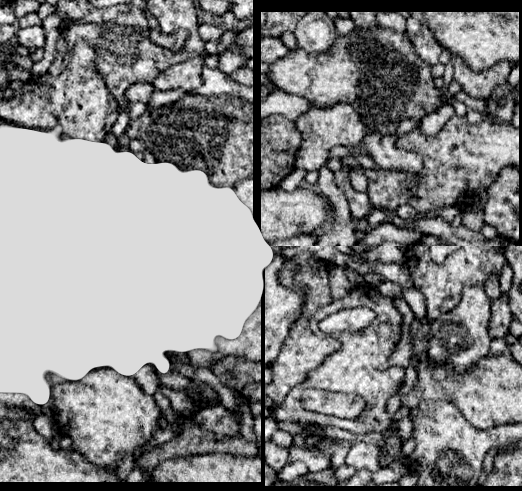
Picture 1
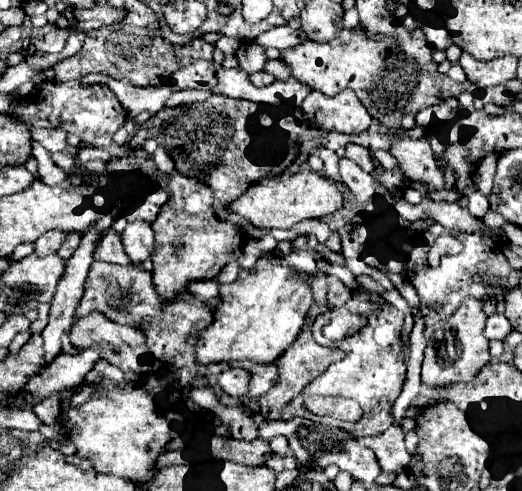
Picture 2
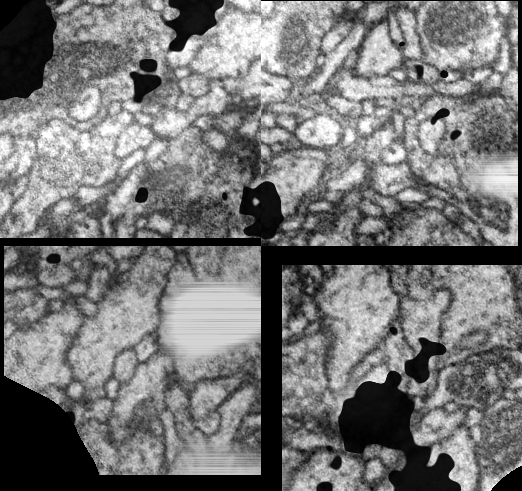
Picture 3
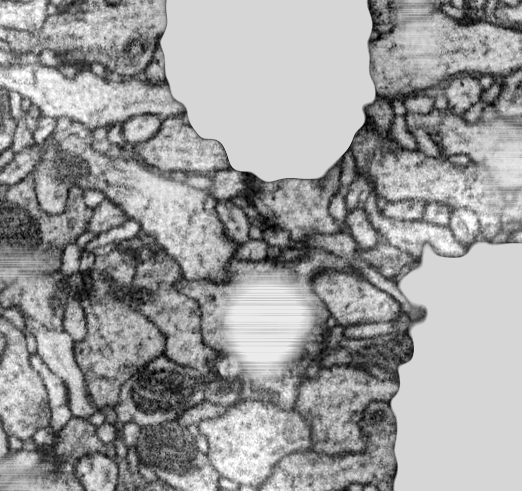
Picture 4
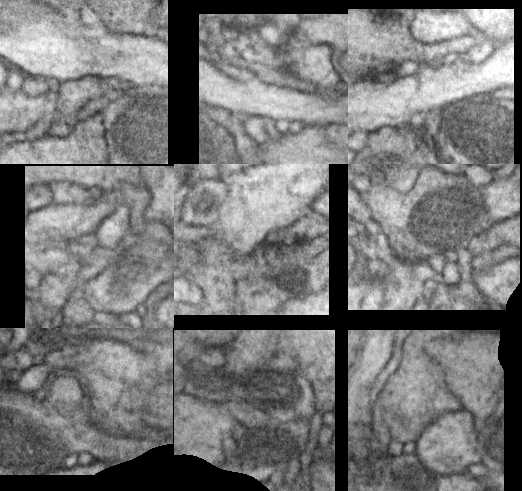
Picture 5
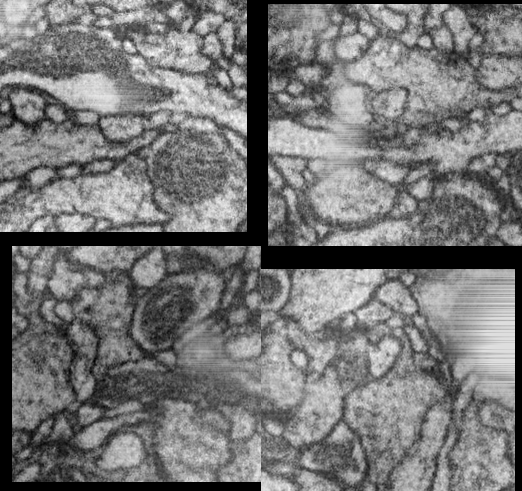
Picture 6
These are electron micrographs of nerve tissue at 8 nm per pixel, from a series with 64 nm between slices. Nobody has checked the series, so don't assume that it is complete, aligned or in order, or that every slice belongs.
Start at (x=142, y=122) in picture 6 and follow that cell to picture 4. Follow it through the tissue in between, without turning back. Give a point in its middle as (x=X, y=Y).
(x=377, y=110)

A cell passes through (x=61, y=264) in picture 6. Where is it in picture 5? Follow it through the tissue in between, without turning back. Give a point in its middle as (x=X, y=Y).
(x=34, y=257)

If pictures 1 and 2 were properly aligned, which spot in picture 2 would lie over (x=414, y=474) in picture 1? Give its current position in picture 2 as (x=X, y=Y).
(x=411, y=480)

